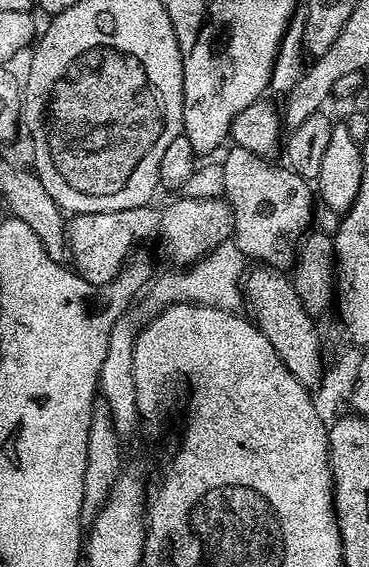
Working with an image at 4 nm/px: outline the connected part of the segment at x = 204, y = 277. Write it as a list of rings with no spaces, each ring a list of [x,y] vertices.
[[[232,239],[223,241],[202,260],[183,269],[169,269],[155,274],[139,296],[138,306],[131,308],[122,319],[122,333],[138,333],[139,329],[154,320],[171,305],[197,304],[214,306],[227,313],[239,312],[244,305],[242,284],[248,269],[248,259]]]

